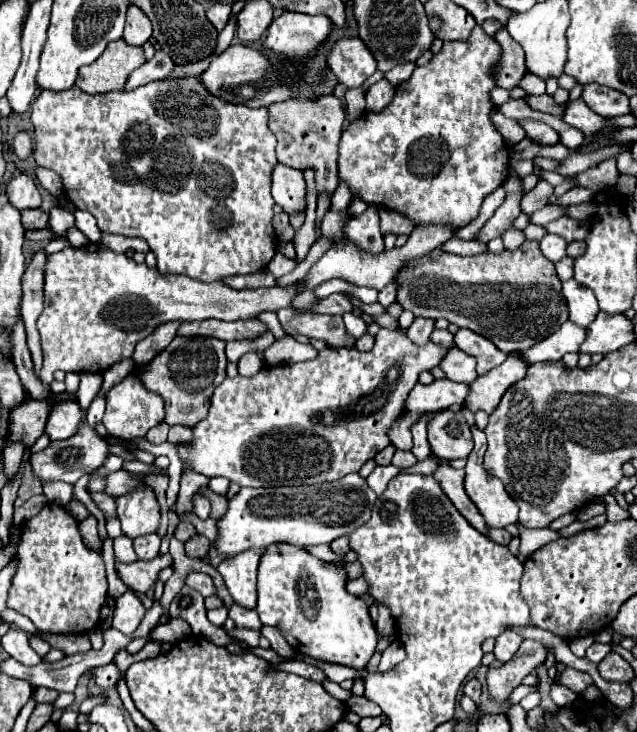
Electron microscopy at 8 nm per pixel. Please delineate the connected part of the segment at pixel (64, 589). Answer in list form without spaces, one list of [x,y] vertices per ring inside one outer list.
[[[48,503],[36,517],[22,525],[18,557],[20,565],[8,593],[10,609],[26,615],[36,625],[36,629],[48,633],[86,633],[100,625],[100,611],[108,597],[104,557],[100,551],[92,551],[84,545],[78,521],[62,505]]]

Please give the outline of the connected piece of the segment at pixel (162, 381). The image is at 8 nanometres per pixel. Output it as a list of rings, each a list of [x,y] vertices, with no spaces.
[[[176,337],[164,351],[134,373],[148,391],[164,399],[164,423],[170,427],[194,427],[206,417],[210,397],[226,377],[224,345],[224,341],[212,337]]]

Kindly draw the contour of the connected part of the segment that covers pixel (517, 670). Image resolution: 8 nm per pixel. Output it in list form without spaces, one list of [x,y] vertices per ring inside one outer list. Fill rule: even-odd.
[[[524,639],[520,649],[514,653],[514,657],[504,663],[502,667],[492,667],[486,673],[486,683],[488,683],[488,697],[490,701],[496,701],[504,705],[514,691],[514,685],[518,687],[522,679],[532,673],[540,663],[546,661],[546,651],[540,647],[540,643]]]

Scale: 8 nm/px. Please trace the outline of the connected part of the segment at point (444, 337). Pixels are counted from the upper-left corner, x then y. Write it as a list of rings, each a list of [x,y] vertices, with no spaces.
[[[434,329],[434,333],[430,335],[430,339],[436,345],[444,347],[444,349],[452,349],[454,347],[454,337],[452,337],[452,333],[448,329]]]

